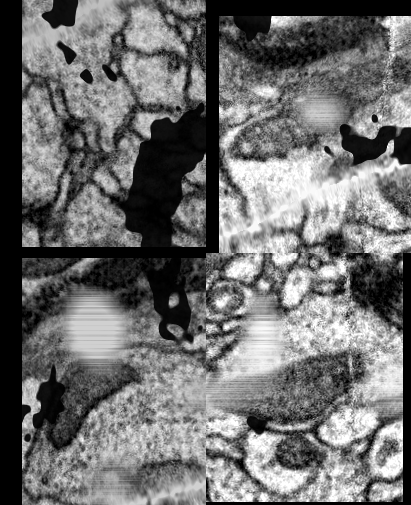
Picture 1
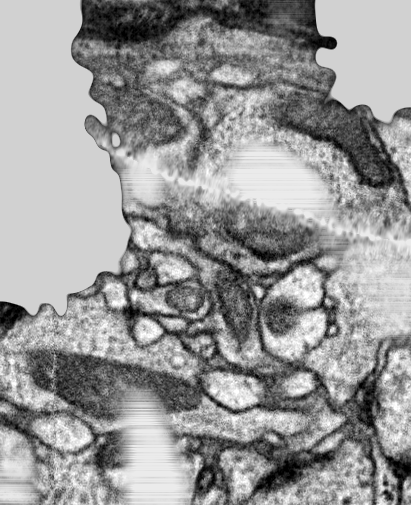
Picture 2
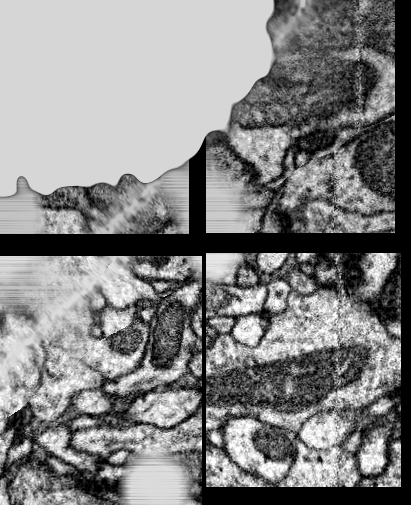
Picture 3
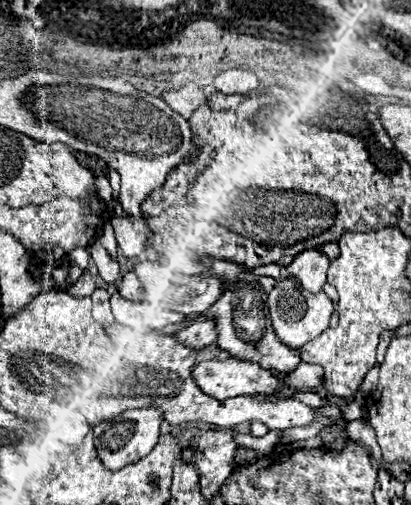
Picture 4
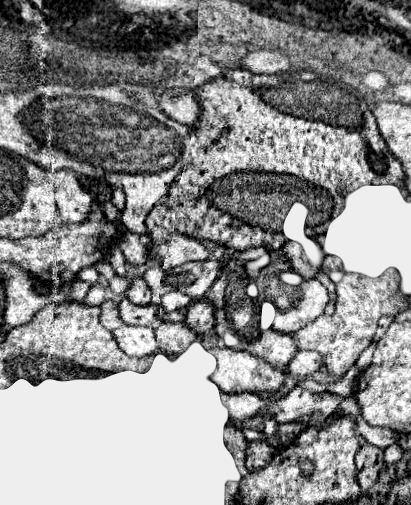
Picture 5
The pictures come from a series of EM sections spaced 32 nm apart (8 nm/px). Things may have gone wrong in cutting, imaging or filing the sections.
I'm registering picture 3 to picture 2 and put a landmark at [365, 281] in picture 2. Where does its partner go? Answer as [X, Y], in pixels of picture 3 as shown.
[82, 269]

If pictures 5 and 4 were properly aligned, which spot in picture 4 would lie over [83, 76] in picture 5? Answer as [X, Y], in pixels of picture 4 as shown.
[82, 67]

